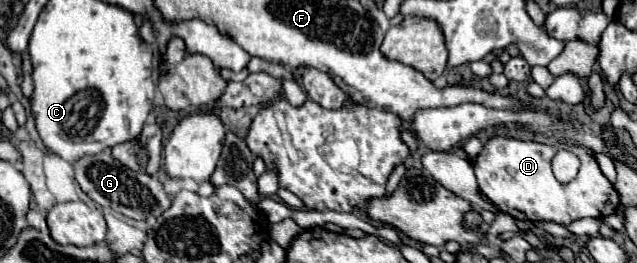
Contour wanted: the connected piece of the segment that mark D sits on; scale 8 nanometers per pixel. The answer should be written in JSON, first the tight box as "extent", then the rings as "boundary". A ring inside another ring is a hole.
{"extent":[473,137,621,225],"boundary":[[[491,137],[481,153],[473,161],[475,175],[481,191],[493,201],[501,213],[507,213],[515,219],[527,221],[551,221],[559,225],[569,225],[585,217],[607,217],[617,211],[621,205],[619,193],[613,183],[601,173],[595,153],[581,145],[545,145],[537,141],[521,141],[513,137]],[[559,149],[573,151],[579,161],[579,173],[569,183],[559,183],[551,171],[551,159]]]}

